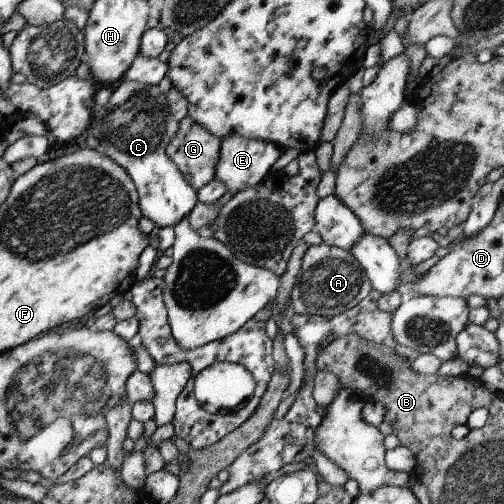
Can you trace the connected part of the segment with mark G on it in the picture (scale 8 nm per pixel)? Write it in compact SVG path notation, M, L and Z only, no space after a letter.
M185 116L178 122L177 132L167 144L165 156L175 164L187 184L198 190L213 180L220 144L220 138Z

